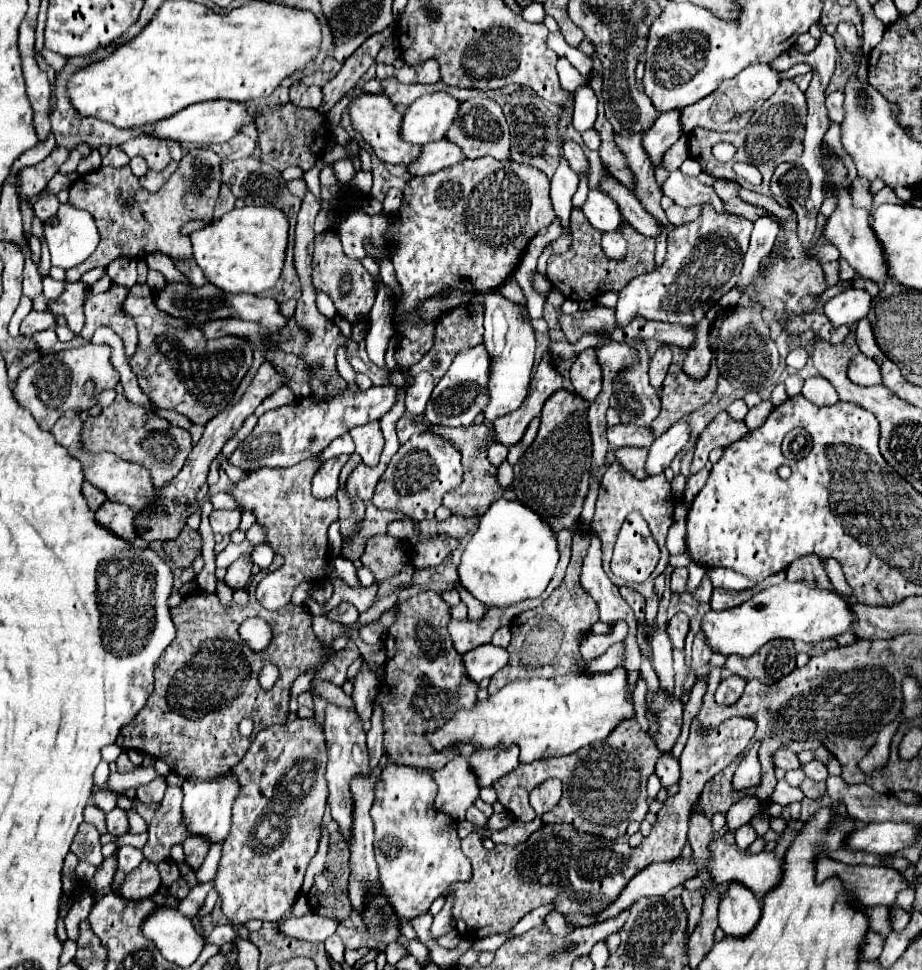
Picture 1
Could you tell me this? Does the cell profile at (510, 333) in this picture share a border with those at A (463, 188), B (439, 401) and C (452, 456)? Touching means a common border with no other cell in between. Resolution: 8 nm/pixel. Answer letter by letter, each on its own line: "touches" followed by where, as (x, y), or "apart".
A: touches (487, 291)
B: touches (489, 376)
C: apart

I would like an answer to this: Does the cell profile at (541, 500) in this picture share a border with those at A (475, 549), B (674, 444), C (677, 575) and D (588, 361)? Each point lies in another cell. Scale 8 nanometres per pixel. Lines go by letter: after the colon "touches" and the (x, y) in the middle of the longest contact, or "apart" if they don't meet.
A: touches (538, 513)
B: apart
C: apart
D: touches (581, 396)

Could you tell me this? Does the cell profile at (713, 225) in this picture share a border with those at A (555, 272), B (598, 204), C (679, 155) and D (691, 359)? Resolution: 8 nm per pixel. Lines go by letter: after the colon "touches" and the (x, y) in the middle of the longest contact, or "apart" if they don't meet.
A: touches (635, 277)
B: apart
C: apart
D: touches (698, 322)

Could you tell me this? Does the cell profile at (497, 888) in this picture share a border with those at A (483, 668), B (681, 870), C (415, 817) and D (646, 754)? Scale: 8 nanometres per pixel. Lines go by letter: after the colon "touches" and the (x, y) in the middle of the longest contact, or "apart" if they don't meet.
A: apart
B: touches (623, 889)
C: touches (471, 868)
D: touches (583, 831)

